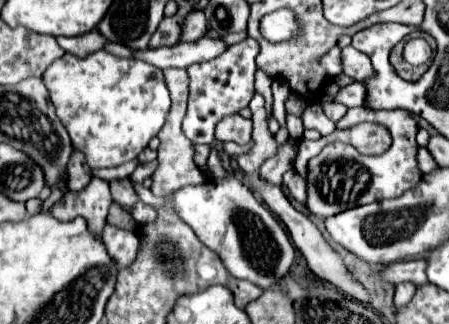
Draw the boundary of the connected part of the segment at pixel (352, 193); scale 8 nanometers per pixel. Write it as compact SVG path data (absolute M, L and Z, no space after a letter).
M367 106L349 108L349 112L337 122L337 128L345 130L345 128L351 128L361 122L383 124L391 134L393 144L381 156L363 156L351 144L343 144L343 142L325 146L321 150L321 154L317 154L311 160L311 168L309 168L311 172L309 172L309 180L307 180L307 206L317 216L327 218L327 216L335 216L343 210L349 210L349 208L355 208L361 204L371 204L377 200L401 196L405 190L413 188L421 180L421 170L417 168L417 160L415 160L415 154L417 154L415 134L417 134L419 126L411 118L409 112L373 110Z

